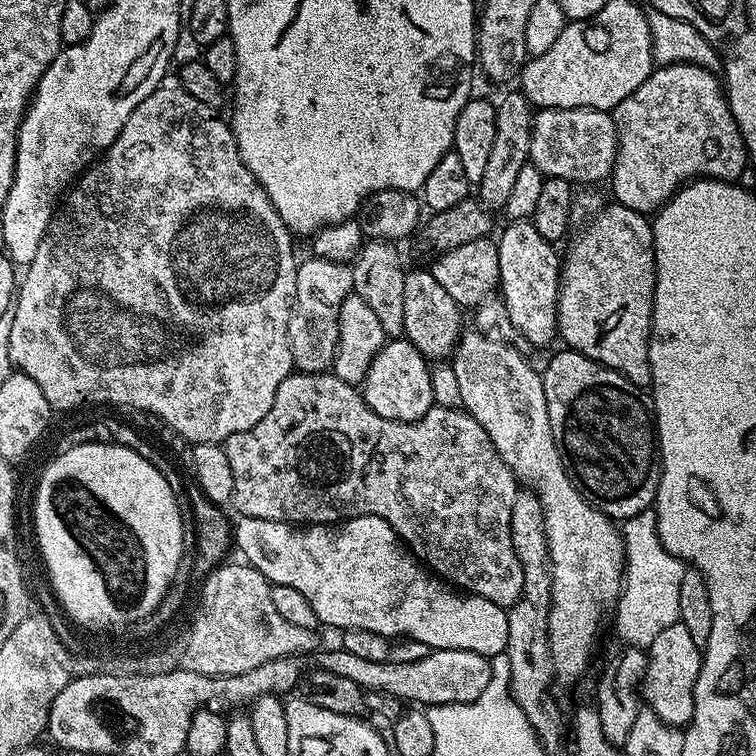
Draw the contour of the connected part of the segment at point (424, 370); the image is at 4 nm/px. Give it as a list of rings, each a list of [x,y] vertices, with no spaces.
[[[392,338],[381,348],[374,362],[370,362],[370,370],[362,385],[362,395],[374,414],[408,424],[411,420],[422,419],[434,406],[431,377],[432,369],[426,357],[407,338]]]

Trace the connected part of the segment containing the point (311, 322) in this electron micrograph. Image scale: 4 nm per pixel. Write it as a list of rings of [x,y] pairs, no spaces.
[[[317,256],[307,259],[301,259],[296,270],[296,297],[288,327],[292,362],[301,372],[328,372],[340,337],[340,303],[353,295],[352,265]]]

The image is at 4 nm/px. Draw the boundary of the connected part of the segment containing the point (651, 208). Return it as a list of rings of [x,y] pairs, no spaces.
[[[671,63],[653,67],[652,72],[646,78],[646,82],[642,82],[642,86],[638,86],[638,90],[634,90],[634,94],[622,98],[622,102],[614,109],[614,119],[620,133],[620,141],[618,142],[618,150],[616,151],[616,161],[612,167],[610,185],[612,184],[612,192],[616,195],[613,196],[615,203],[626,206],[635,212],[643,212],[645,214],[655,214],[659,212],[661,206],[676,193],[677,188],[695,178],[736,182],[741,179],[739,176],[742,175],[744,171],[749,171],[748,151],[744,145],[744,139],[738,130],[738,122],[734,122],[734,114],[728,105],[727,95],[722,91],[721,77],[717,75],[713,69],[704,68],[702,65],[691,63]]]

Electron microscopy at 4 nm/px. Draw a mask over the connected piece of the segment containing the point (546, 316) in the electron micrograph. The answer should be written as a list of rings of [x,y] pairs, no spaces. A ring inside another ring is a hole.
[[[531,219],[514,220],[505,223],[504,233],[496,240],[498,250],[498,266],[500,267],[500,282],[498,295],[506,306],[506,314],[510,314],[510,322],[521,337],[525,336],[532,344],[548,344],[558,336],[556,315],[560,301],[560,266],[561,253],[556,253],[557,245],[551,240],[542,238],[532,225]]]

